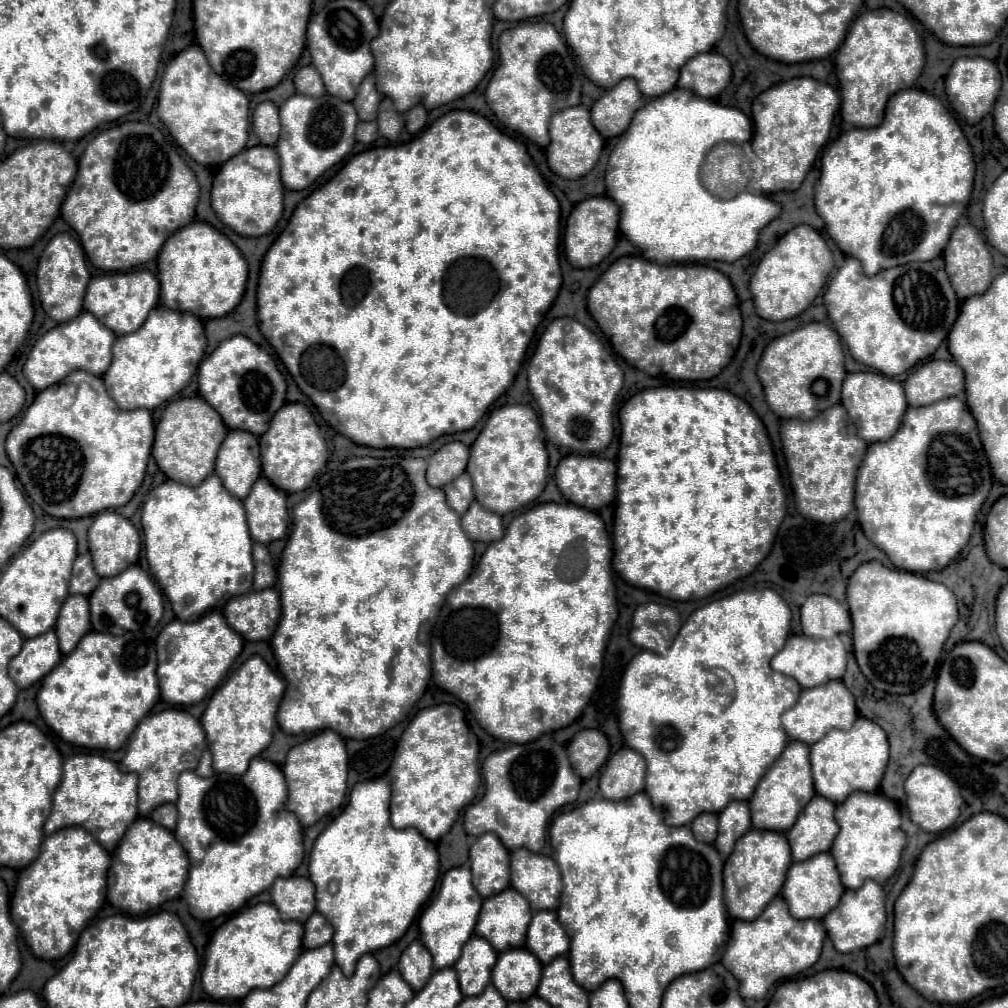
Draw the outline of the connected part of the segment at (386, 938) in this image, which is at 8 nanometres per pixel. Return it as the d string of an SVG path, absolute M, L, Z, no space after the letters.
M375 778L357 782L343 812L319 834L311 850L309 878L317 888L317 912L321 912L335 928L335 964L345 972L345 976L351 976L355 972L355 964L363 954L391 946L407 932L419 908L430 900L428 898L431 897L439 876L439 856L435 844L425 840L415 828L393 828L389 820L389 798L391 786L387 780Z

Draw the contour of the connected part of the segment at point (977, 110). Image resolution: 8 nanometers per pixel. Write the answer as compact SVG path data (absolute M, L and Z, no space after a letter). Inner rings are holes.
M959 58L959 60L955 60L955 64L951 66L951 70L945 78L947 98L953 106L953 110L957 114L961 114L967 120L967 124L981 122L983 116L993 110L993 104L999 96L999 88L1001 88L1001 74L999 74L995 62L991 62L987 58Z

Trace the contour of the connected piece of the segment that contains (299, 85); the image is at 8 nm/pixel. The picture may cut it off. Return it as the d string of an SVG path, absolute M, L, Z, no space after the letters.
M305 66L295 74L295 88L297 92L305 94L305 96L323 96L325 94L325 86L323 80L319 76L319 72L313 66Z

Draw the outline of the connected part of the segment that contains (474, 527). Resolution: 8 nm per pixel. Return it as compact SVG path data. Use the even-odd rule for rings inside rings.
M473 502L463 514L461 524L473 542L495 542L503 536L503 520L499 514L481 508L479 502Z

